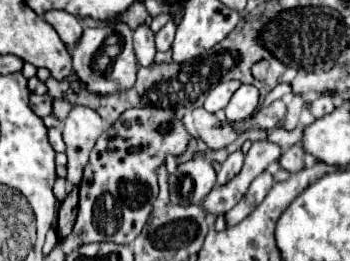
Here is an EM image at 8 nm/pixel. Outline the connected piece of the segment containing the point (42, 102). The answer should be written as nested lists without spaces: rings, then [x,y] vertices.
[[[31,93],[29,103],[31,103],[31,109],[33,109],[39,117],[51,115],[51,97],[49,97],[49,95],[35,95],[35,93]]]

